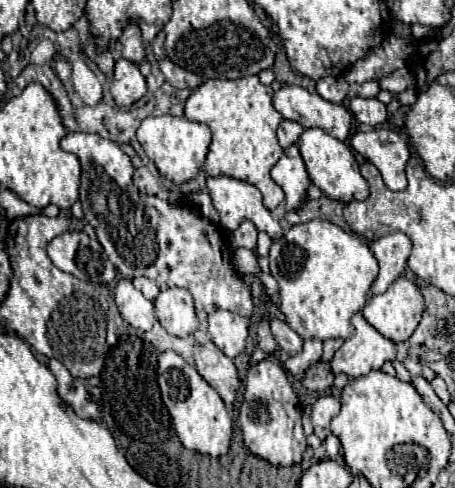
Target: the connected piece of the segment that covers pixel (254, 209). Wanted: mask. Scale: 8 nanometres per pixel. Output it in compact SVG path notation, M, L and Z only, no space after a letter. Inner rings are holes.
M208 176L206 178L206 188L208 188L208 194L212 198L212 204L220 216L220 224L226 228L226 230L236 230L240 226L242 220L252 220L256 224L256 228L260 232L266 232L272 240L278 240L284 236L284 230L282 226L270 216L270 212L264 208L262 204L262 194L256 186L248 184L248 182L242 182L242 180L236 180L236 178L230 178L230 176Z

